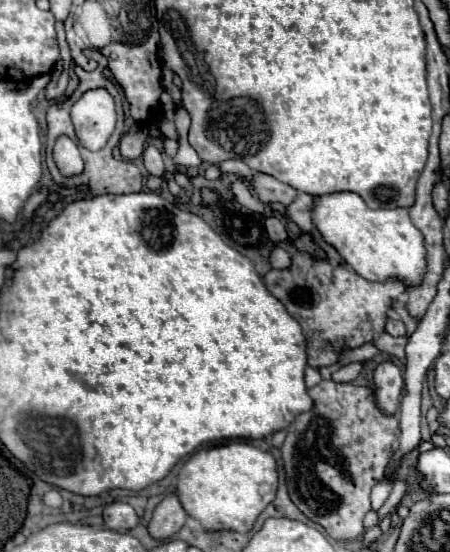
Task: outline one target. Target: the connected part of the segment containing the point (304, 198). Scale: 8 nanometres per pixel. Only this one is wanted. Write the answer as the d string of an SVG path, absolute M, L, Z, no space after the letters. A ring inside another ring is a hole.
M299 194L297 200L291 202L289 210L289 218L303 230L303 232L311 232L315 228L313 224L313 204L315 204L317 196L311 194Z

